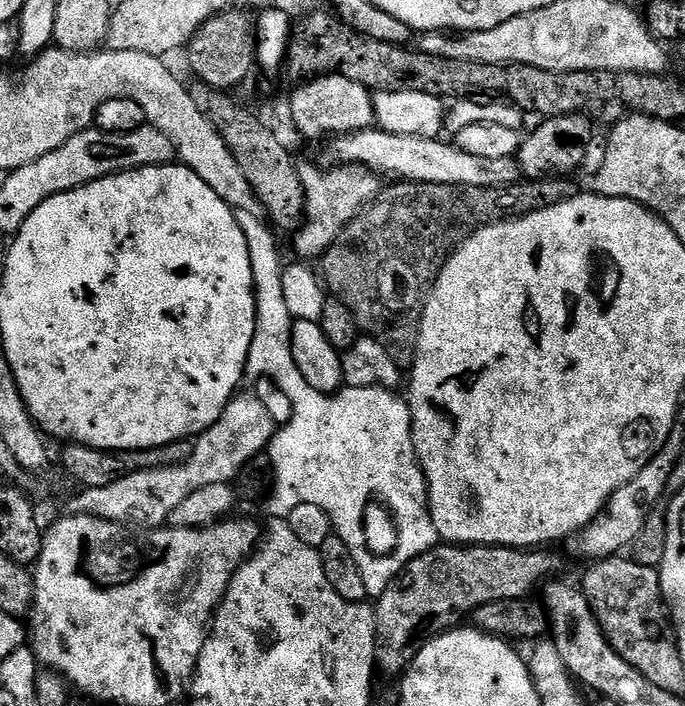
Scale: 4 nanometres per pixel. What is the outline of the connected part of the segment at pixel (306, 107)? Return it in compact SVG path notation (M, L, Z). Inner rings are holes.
M335 74L318 76L305 79L297 88L300 89L291 94L290 101L293 106L294 123L301 137L335 138L343 136L344 133L371 129L376 123L376 115L372 109L373 93L358 82L350 82L350 78L342 78Z

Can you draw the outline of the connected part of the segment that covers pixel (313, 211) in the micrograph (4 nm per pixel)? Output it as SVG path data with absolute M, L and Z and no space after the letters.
M312 164L299 165L304 187L304 219L295 233L296 252L305 261L319 261L342 234L342 230L380 193L382 180L379 175L359 164L332 166L323 172Z

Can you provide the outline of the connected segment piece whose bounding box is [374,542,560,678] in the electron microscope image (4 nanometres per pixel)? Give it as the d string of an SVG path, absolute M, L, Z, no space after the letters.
M444 542L414 558L375 601L376 668L388 676L403 677L422 646L467 621L478 606L531 597L536 587L537 591L559 573L556 571L560 568L560 560L548 551L552 550L461 546Z

